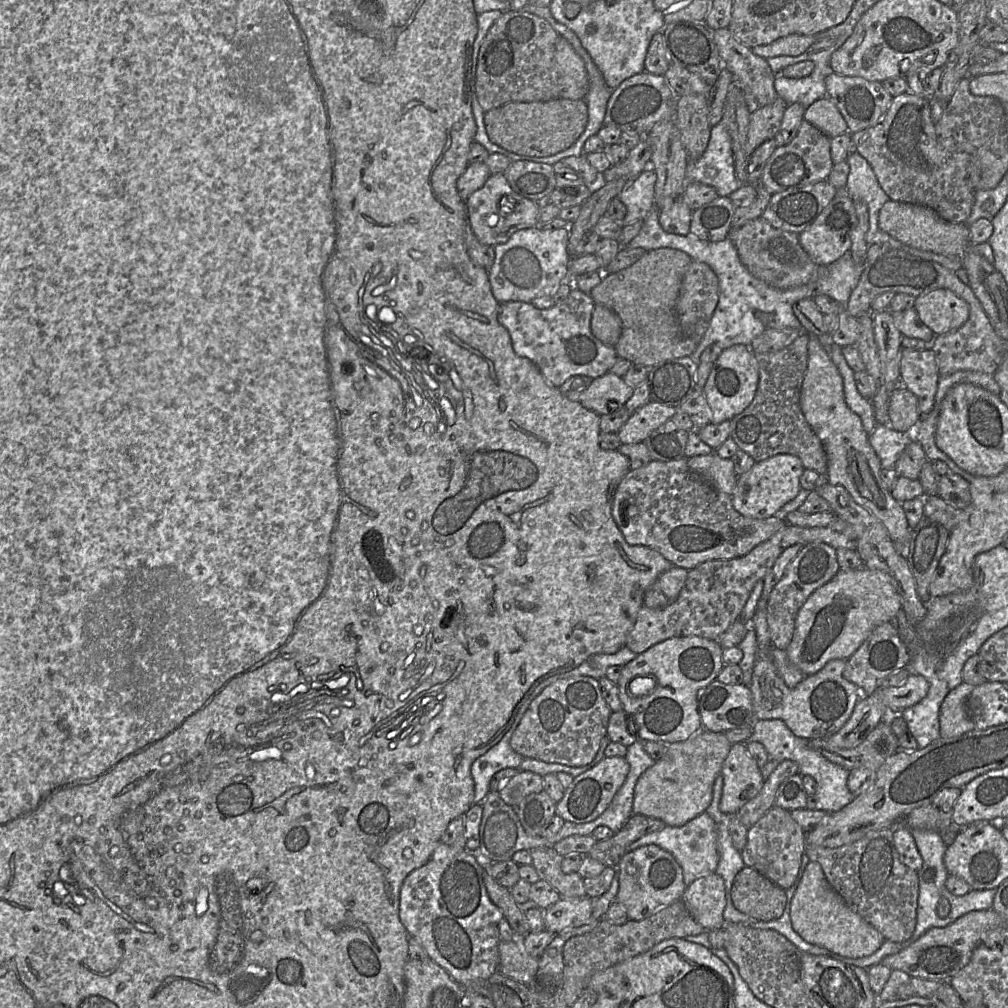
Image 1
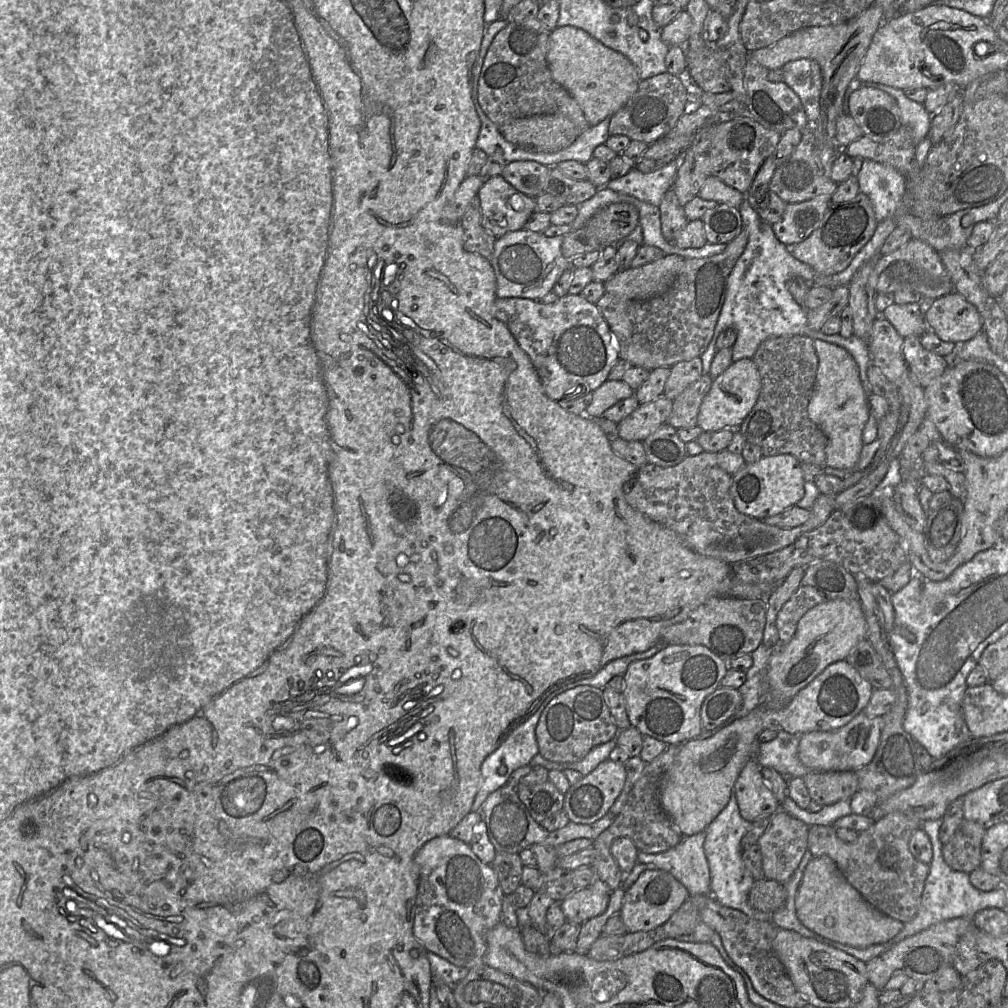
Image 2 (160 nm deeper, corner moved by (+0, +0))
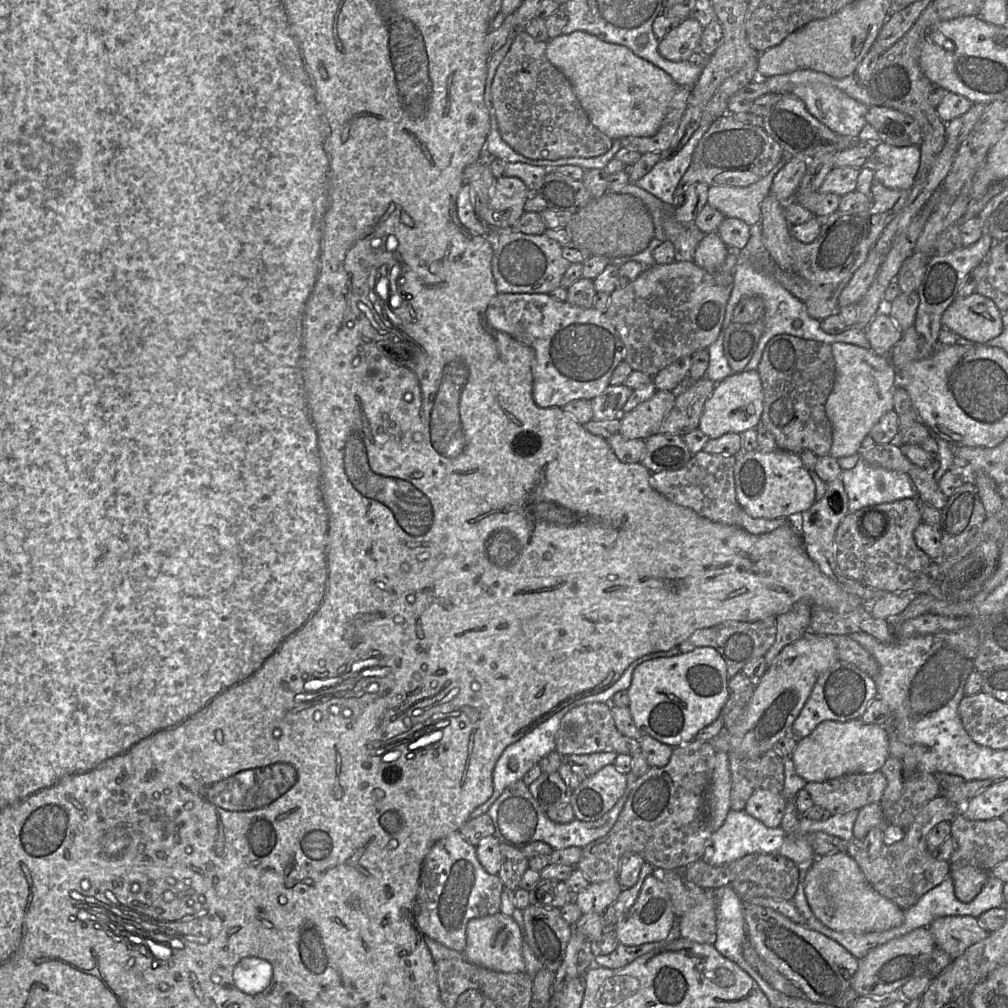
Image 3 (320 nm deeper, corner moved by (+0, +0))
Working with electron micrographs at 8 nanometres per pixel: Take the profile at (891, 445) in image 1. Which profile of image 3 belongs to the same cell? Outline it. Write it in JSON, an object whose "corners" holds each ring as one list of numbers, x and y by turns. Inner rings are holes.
{"corners":[[862,458,852,469,842,470,841,479,848,497,849,513,918,495,908,473,872,466]]}

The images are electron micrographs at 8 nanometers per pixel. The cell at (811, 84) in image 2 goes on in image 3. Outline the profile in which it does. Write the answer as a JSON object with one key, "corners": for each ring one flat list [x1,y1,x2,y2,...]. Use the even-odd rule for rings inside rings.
{"corners":[[830,84,796,85,791,92,802,100,807,110,821,123,841,135,858,137,867,124,866,113,869,106,851,98,839,88]]}

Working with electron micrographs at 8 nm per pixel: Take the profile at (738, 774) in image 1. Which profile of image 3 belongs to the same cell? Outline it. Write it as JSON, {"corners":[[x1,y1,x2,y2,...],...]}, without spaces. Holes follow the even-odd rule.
{"corners":[[767,789,756,790,747,800,745,811,767,827,780,827,787,798,782,793]]}

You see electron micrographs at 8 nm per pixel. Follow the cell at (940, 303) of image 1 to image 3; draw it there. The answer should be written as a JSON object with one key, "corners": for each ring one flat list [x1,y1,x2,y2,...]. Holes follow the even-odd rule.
{"corners":[[980,294,956,298,943,312,942,329,947,329,974,344,985,344,1003,331,1002,312]]}

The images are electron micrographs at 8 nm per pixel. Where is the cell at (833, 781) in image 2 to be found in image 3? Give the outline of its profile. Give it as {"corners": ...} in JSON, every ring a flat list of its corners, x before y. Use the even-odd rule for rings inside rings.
{"corners":[[877,771,847,774,822,782,807,782,804,789,815,805,834,815,879,803,886,786,885,775]]}

